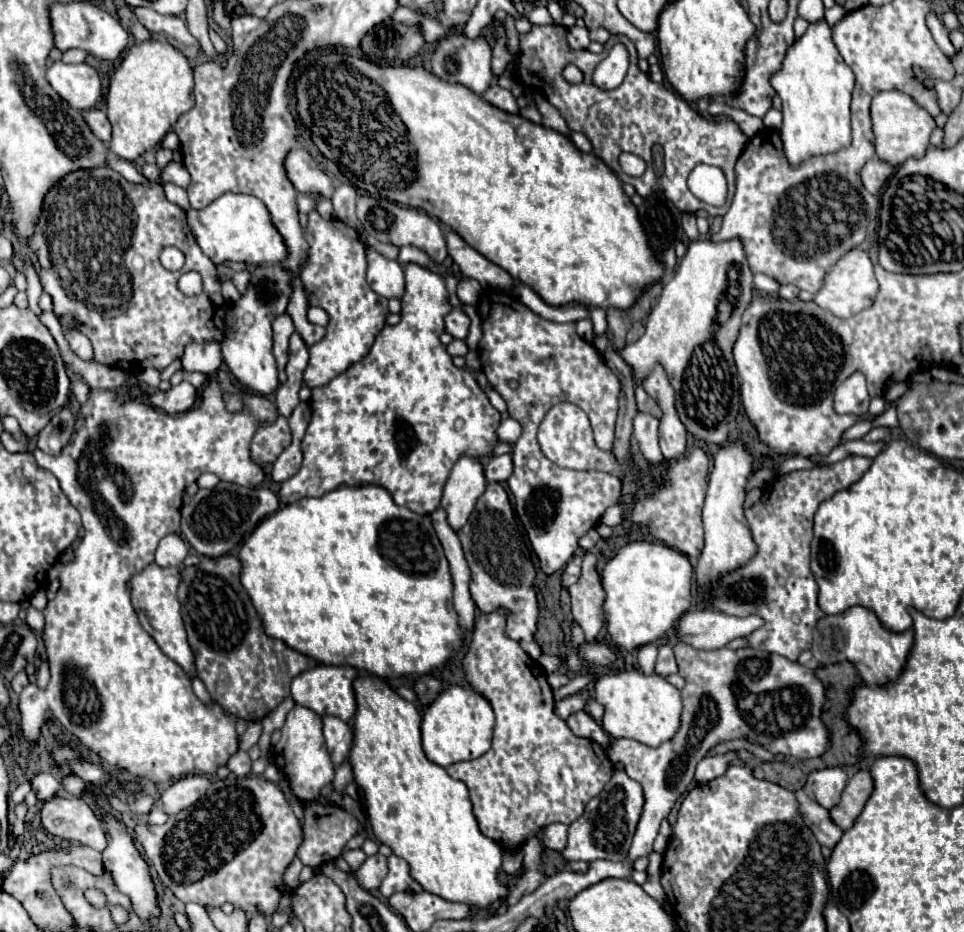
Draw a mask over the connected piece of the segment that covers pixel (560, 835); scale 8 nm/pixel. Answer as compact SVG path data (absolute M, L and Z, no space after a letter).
M552 823L542 831L542 845L546 849L552 849L556 853L562 853L562 849L566 847L566 831L568 827L564 823Z

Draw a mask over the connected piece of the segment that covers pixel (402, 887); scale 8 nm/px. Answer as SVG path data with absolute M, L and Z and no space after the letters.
M390 855L388 857L388 867L390 867L390 871L380 885L380 893L384 897L390 897L396 891L406 891L414 885L414 879L410 877L410 867L404 859L400 859L396 855Z

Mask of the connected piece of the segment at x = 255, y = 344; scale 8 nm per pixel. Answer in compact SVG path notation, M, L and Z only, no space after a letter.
M280 265L254 267L246 295L234 303L234 315L232 309L226 315L222 357L238 383L256 395L270 395L278 387L278 367L272 365L272 317L286 313L290 281L292 275Z

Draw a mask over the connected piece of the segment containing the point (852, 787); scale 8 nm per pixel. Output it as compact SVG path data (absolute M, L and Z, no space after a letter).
M858 771L846 783L840 803L834 809L830 809L830 815L836 821L836 825L840 825L842 829L850 829L860 817L872 791L874 791L874 781L872 781L870 771Z

